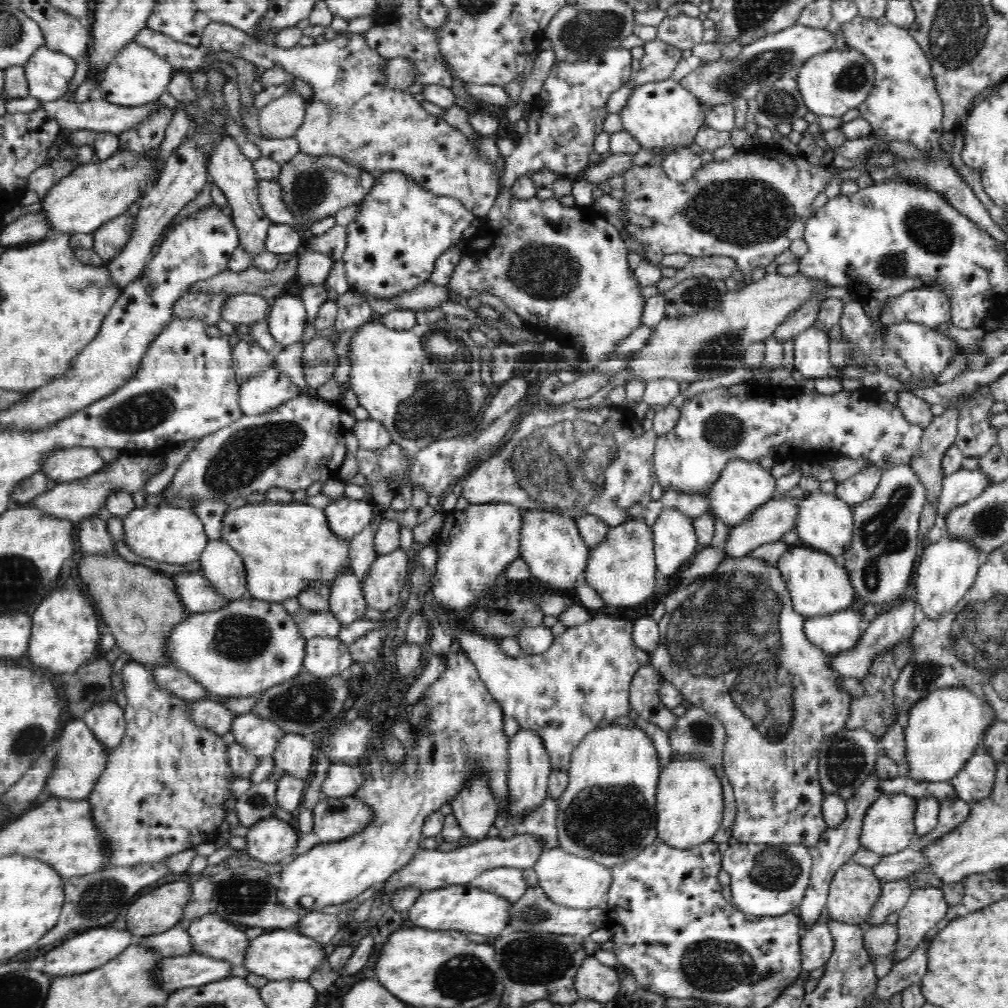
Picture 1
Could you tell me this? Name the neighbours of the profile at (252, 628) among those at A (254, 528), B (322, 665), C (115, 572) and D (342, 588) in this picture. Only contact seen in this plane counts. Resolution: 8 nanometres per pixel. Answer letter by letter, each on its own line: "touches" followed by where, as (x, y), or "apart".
A: touches (266, 601)
B: touches (305, 654)
C: touches (168, 636)
D: apart

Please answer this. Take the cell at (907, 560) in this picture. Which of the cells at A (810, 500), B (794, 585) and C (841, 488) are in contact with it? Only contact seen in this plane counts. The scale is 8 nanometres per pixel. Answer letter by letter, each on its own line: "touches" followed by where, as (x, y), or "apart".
A: touches (852, 530)
B: touches (848, 575)
C: touches (872, 494)

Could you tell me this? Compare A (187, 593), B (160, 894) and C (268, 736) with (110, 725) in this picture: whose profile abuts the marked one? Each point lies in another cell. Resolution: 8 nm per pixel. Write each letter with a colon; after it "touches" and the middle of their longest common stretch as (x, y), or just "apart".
A: apart
B: apart
C: apart

